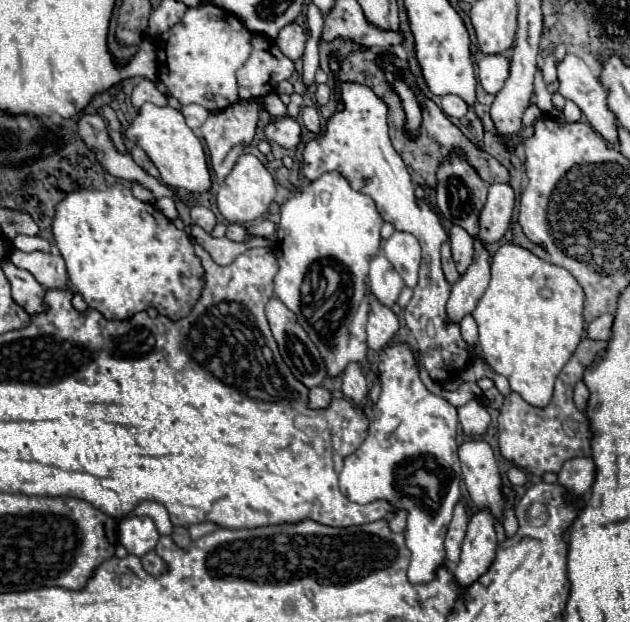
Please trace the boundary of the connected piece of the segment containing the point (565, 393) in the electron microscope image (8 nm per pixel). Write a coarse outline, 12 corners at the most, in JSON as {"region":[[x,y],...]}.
{"region":[[581,340],[547,408],[515,392],[499,448],[535,476],[591,456],[591,422],[573,386],[607,340]]}

